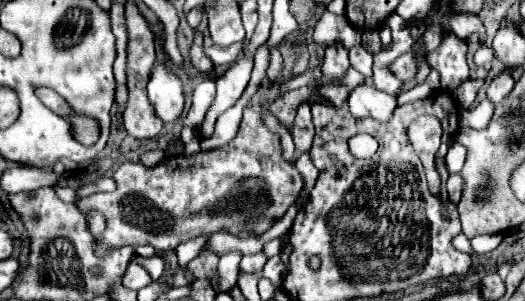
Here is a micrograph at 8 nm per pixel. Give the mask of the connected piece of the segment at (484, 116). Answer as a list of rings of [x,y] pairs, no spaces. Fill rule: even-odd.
[[[484,100],[480,102],[476,108],[473,109],[460,109],[459,124],[461,127],[469,126],[476,128],[476,130],[484,130],[488,126],[488,122],[492,120],[494,114],[494,106]]]

